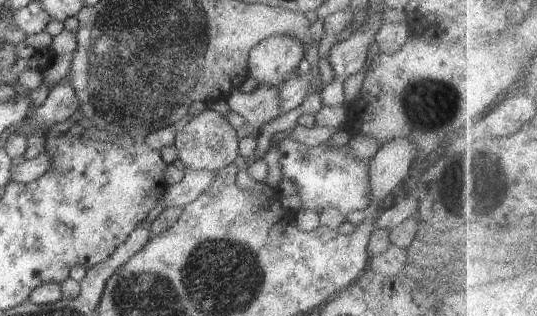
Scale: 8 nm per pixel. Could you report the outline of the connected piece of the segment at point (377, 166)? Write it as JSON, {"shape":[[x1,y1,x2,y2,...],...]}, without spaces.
{"shape":[[409,136,393,138,379,147,369,169,372,203,380,204,397,185,408,181,411,163,418,157,417,151]]}

